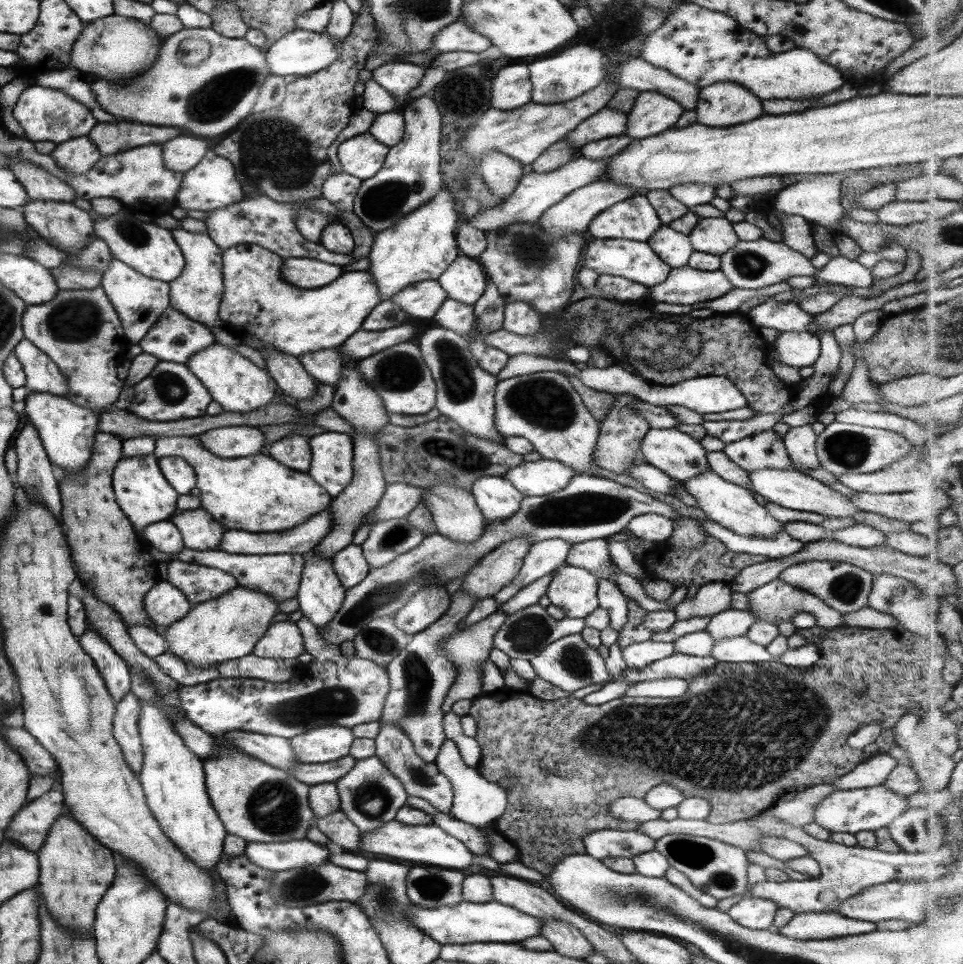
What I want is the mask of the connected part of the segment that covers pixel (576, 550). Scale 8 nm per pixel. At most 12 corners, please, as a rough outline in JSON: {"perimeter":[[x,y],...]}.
{"perimeter":[[607,539],[570,547],[566,565],[584,568],[598,580],[612,578]]}

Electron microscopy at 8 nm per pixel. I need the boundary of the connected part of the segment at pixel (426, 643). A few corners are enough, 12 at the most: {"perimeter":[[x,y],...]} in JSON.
{"perimeter":[[477,601],[446,612],[385,668],[380,722],[398,725],[424,762],[442,744],[441,707],[458,677],[442,640]]}

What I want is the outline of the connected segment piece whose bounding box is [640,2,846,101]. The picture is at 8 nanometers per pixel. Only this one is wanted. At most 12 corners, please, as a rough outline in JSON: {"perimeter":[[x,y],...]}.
{"perimeter":[[680,3],[640,57],[696,88],[761,101],[846,82],[795,46],[772,52],[734,18]]}

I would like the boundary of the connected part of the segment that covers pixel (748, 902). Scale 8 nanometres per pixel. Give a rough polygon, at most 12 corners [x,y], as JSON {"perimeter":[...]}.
{"perimeter":[[745,895],[727,913],[750,930],[776,931],[780,906]]}

